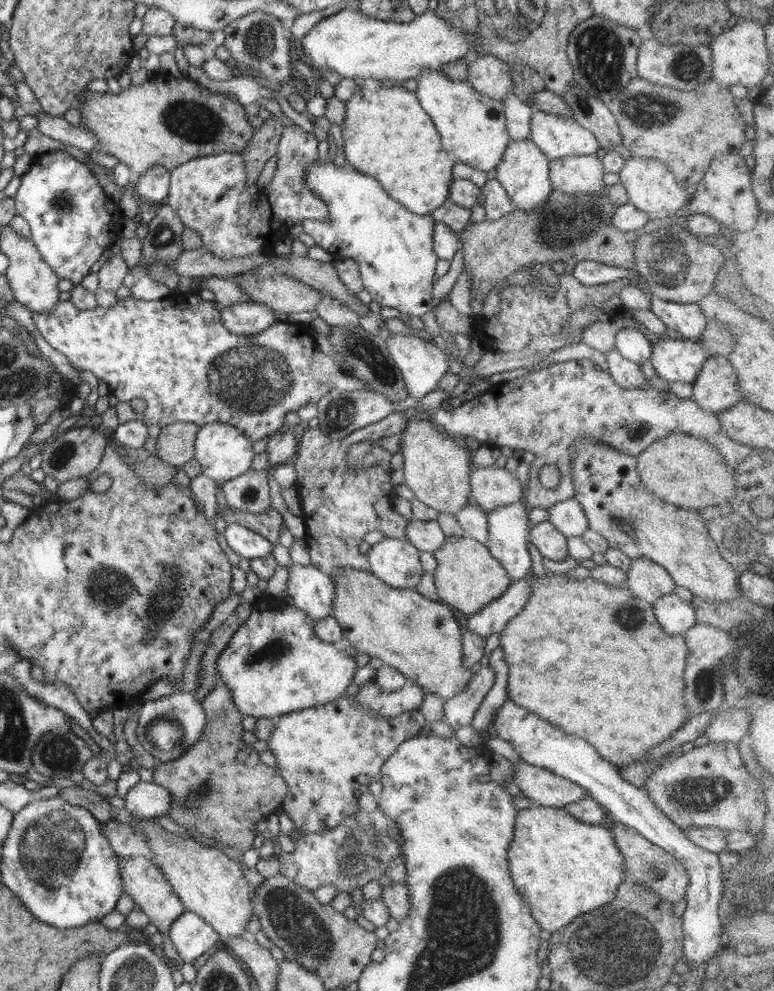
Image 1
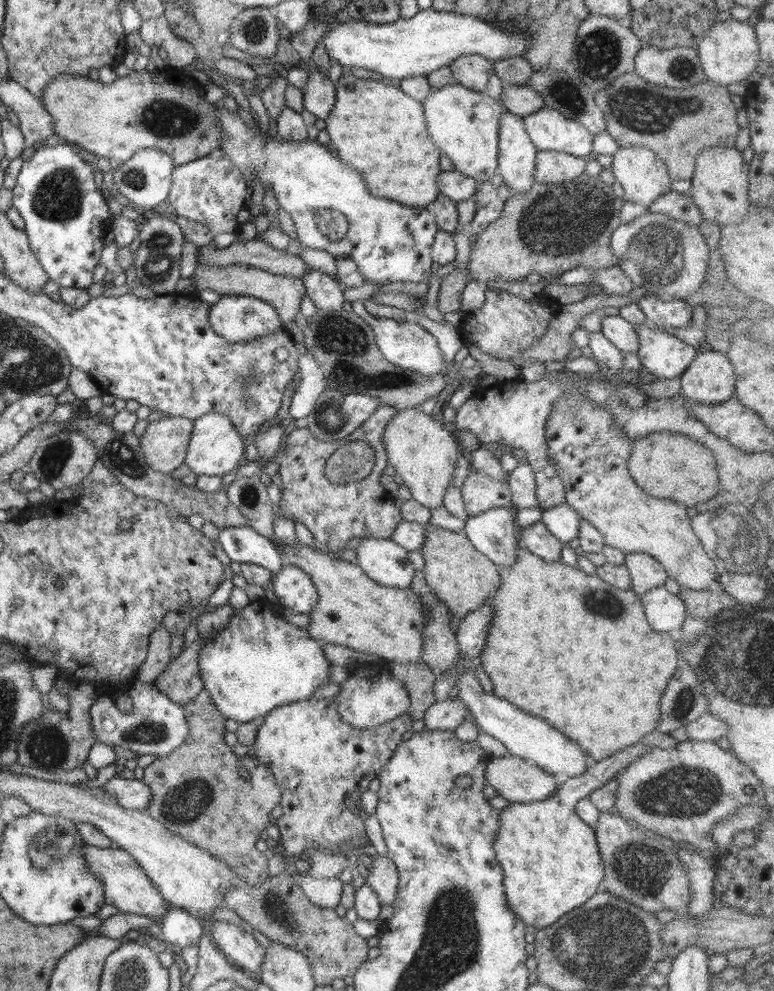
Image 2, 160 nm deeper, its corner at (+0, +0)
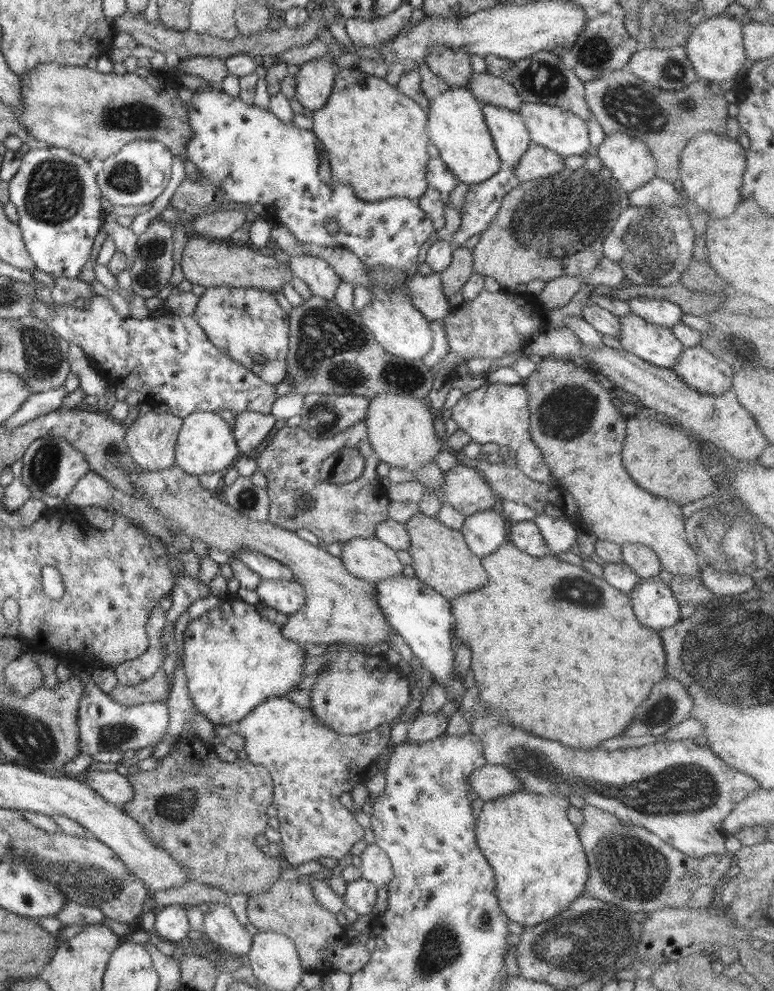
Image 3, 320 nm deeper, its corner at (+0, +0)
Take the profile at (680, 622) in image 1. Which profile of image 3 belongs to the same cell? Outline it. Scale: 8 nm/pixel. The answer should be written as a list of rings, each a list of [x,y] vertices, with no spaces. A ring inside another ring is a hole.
[[[658,575],[639,580],[629,596],[634,615],[644,627],[659,632],[681,620],[680,604]]]

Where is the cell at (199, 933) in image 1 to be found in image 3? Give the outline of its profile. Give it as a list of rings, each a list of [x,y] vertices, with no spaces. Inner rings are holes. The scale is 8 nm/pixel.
[[[181,905],[163,907],[155,914],[154,932],[174,944],[188,940],[188,932],[192,928],[186,913],[187,911]]]

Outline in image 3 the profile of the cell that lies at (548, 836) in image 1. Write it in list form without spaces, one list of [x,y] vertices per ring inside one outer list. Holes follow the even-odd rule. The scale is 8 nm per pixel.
[[[526,790],[480,804],[475,816],[477,845],[494,870],[497,899],[510,921],[524,927],[540,924],[566,910],[578,897],[585,896],[588,859],[578,839],[577,827],[566,816],[569,806],[568,796],[560,796],[557,792],[536,794]]]

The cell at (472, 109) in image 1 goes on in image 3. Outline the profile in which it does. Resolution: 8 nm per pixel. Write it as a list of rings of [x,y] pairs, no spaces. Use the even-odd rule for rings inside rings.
[[[449,88],[444,93],[436,96],[432,101],[429,101],[430,111],[427,115],[427,131],[429,132],[429,140],[440,151],[440,158],[453,175],[464,184],[473,185],[488,180],[494,176],[499,170],[501,160],[498,157],[492,136],[488,131],[488,125],[484,121],[484,108],[485,104],[478,101],[474,97],[474,93],[466,88]]]

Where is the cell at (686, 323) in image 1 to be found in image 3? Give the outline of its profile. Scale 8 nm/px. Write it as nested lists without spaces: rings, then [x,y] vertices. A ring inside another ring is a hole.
[[[637,295],[635,299],[628,299],[627,303],[632,313],[652,324],[672,328],[674,324],[681,323],[683,312],[674,301]]]

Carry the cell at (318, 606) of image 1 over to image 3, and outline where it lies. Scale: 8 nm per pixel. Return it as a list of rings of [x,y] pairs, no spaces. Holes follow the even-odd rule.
[[[262,579],[255,591],[264,605],[288,616],[302,612],[306,602],[306,592],[298,580]]]

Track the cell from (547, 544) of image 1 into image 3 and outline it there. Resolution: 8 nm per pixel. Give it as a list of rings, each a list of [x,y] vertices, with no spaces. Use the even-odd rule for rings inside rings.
[[[532,521],[514,523],[510,528],[510,542],[529,556],[542,557],[550,555],[550,550],[540,534],[538,526]]]

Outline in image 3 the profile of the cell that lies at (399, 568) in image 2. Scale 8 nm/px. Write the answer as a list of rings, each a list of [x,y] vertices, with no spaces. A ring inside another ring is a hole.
[[[375,536],[347,540],[340,558],[352,575],[374,584],[403,575],[404,566],[396,551]]]

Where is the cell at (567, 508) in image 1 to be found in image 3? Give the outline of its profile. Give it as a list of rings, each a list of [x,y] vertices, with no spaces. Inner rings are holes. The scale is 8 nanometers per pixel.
[[[544,514],[536,515],[533,521],[538,526],[540,534],[550,550],[550,555],[558,556],[570,551],[570,548],[577,544],[577,530],[570,521]]]

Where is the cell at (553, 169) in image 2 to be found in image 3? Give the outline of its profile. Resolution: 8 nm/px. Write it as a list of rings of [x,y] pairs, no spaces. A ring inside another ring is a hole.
[[[532,142],[512,171],[521,182],[541,179],[560,172],[565,161],[566,158],[556,152]]]

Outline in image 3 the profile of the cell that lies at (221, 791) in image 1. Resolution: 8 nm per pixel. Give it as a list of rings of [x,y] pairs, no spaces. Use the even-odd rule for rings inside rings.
[[[187,730],[173,741],[178,743],[176,749],[160,757],[157,767],[128,774],[134,796],[122,805],[123,809],[143,826],[152,841],[169,852],[191,874],[192,881],[209,884],[230,896],[240,893],[251,897],[266,892],[279,879],[282,869],[279,858],[260,851],[254,844],[256,836],[263,834],[273,823],[266,815],[266,808],[273,804],[273,780],[268,770],[248,760],[222,761],[213,745]]]

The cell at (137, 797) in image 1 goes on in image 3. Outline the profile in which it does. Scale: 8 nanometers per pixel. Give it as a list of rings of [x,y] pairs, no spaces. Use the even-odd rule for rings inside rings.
[[[88,770],[85,774],[85,783],[112,804],[123,805],[134,796],[134,787],[130,781],[116,770]]]

